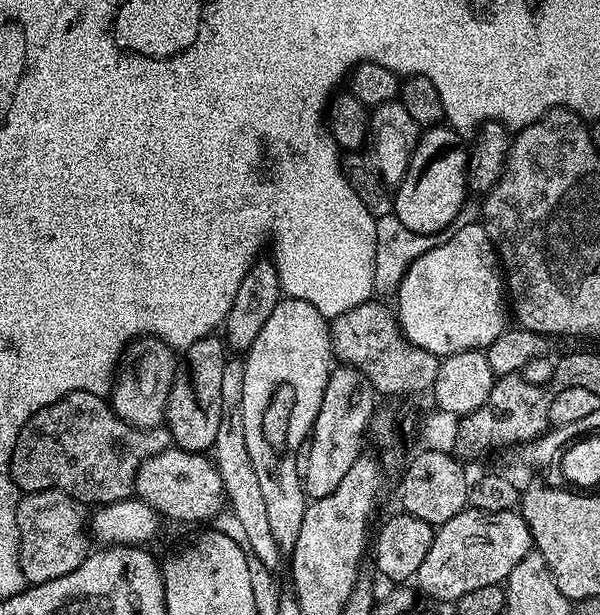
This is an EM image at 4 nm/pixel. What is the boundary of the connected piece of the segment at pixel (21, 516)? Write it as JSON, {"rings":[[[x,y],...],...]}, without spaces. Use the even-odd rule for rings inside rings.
{"rings":[[[61,490],[24,494],[16,504],[20,533],[20,567],[25,583],[58,580],[82,564],[90,553],[90,510],[83,502]]]}

